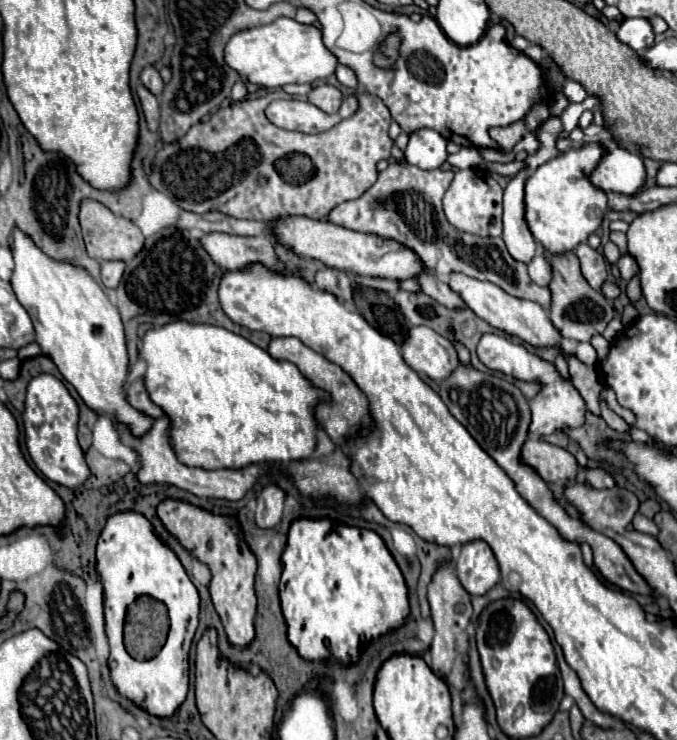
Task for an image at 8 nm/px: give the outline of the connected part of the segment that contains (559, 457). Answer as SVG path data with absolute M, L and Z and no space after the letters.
M526 439L520 451L520 461L532 467L546 483L570 481L578 473L576 459L568 451L546 441Z

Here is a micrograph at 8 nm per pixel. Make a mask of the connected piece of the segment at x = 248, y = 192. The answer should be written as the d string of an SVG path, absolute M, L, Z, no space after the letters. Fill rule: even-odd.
M272 91L258 99L244 99L230 107L218 109L208 123L194 125L186 137L178 139L178 161L176 153L168 155L168 147L160 149L154 159L154 169L150 175L150 183L160 193L168 195L170 199L194 213L206 213L206 211L220 211L236 219L256 219L256 221L272 221L276 217L284 215L306 215L312 219L326 219L328 211L336 207L342 201L356 199L360 193L364 193L368 187L374 185L378 177L376 163L380 159L390 157L392 141L388 137L390 127L390 111L386 105L372 95L360 95L360 109L344 119L342 123L334 125L326 133L318 135L304 135L296 131L284 131L272 123L268 123L264 109L266 103L272 99L284 97L282 91ZM260 177L268 177L266 183L260 183Z

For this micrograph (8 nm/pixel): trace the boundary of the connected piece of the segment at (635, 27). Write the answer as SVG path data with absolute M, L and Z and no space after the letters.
M632 17L632 19L624 19L620 29L616 31L618 39L626 45L630 45L636 53L646 51L650 45L654 45L654 29L650 25L648 19L642 17Z

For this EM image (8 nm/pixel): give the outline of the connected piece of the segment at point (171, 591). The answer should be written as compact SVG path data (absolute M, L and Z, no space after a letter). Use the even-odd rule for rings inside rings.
M116 513L106 521L98 539L96 571L104 589L104 617L106 637L110 645L110 677L122 697L128 697L136 707L154 717L172 717L184 703L188 693L188 651L198 627L200 599L198 591L188 579L178 557L154 535L152 525L140 513ZM140 595L164 601L170 615L170 633L164 649L152 661L132 661L124 653L122 627L126 605Z

